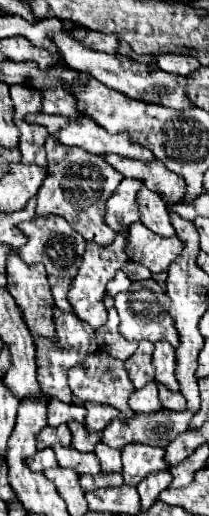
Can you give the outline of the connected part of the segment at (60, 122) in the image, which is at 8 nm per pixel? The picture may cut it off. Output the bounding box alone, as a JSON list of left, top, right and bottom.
[26,114,156,162]

